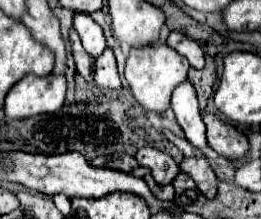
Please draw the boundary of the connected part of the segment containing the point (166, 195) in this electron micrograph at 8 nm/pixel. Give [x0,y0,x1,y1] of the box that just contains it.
[143,175,173,201]

